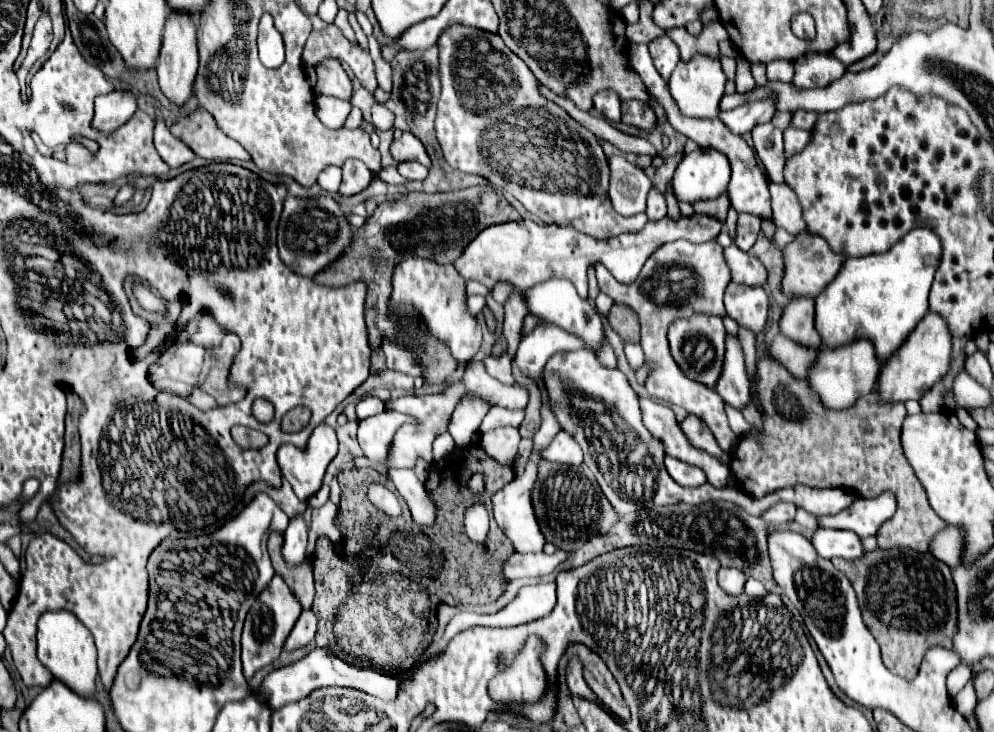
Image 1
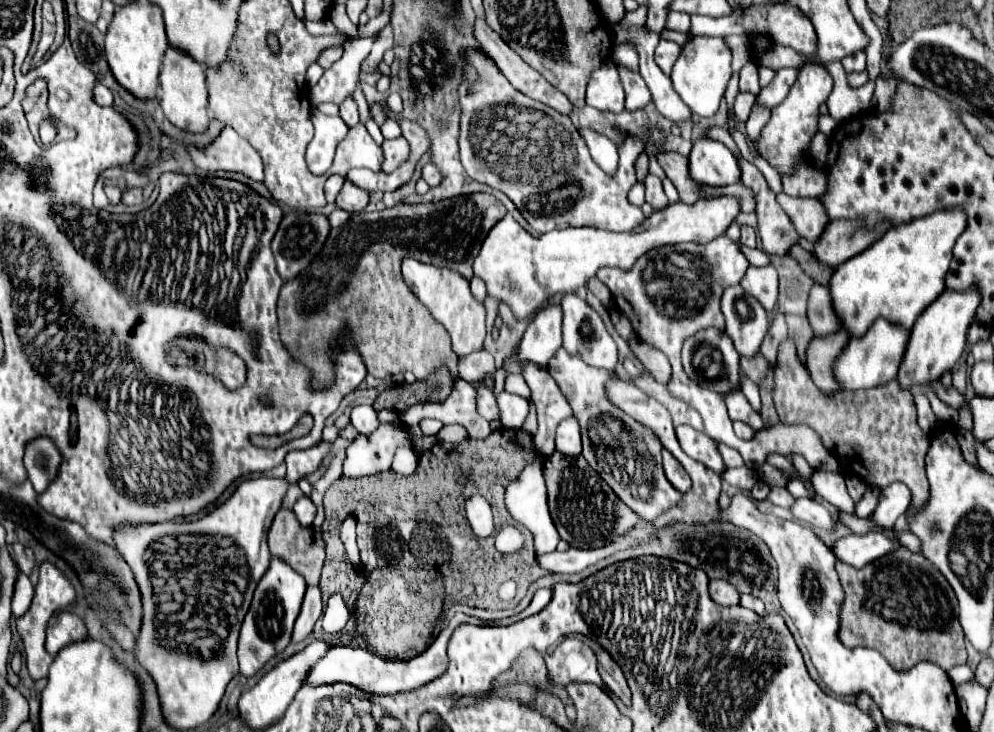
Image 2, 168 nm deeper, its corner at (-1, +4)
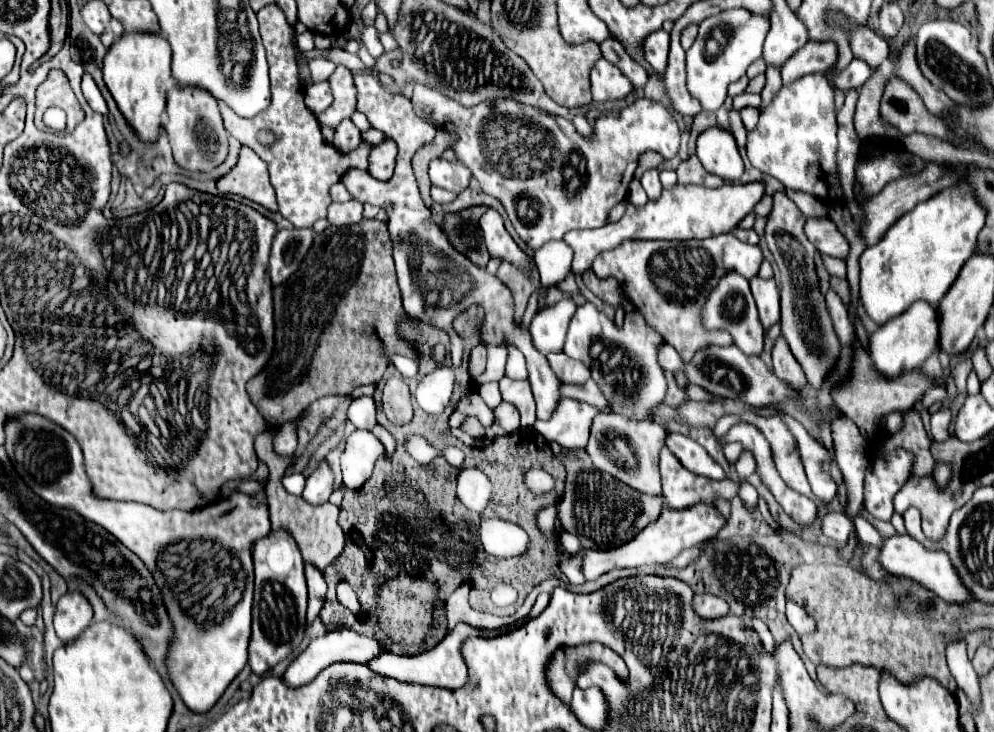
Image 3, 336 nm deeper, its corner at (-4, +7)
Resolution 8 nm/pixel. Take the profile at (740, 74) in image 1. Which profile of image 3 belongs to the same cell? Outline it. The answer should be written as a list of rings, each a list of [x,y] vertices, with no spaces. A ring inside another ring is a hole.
[[[746,106],[746,108],[740,110],[740,116],[742,116],[742,122],[744,122],[746,130],[752,130],[756,126],[758,114],[760,114],[760,110],[758,108],[752,108],[752,106]]]

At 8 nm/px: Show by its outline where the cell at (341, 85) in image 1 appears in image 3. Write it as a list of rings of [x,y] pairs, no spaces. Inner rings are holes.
[[[344,118],[340,122],[340,126],[336,128],[336,136],[334,136],[334,146],[340,152],[348,152],[352,148],[356,148],[360,144],[360,130],[356,128],[356,124],[350,118]]]

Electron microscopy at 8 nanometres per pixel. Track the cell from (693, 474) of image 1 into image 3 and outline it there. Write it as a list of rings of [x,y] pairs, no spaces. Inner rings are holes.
[[[668,448],[660,452],[660,474],[664,500],[670,508],[688,508],[696,502],[710,504],[717,498],[731,500],[738,492],[740,483],[731,479],[712,480],[694,472],[688,472]]]

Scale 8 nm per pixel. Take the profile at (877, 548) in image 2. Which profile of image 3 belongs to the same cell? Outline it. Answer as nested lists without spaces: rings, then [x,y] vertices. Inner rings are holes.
[[[898,534],[898,536],[886,538],[878,550],[878,562],[884,566],[884,570],[898,574],[898,576],[904,576],[904,578],[910,578],[910,580],[926,586],[928,590],[936,592],[940,598],[944,598],[948,602],[966,602],[972,598],[972,594],[960,582],[954,566],[950,564],[948,554],[938,552],[938,550],[936,552],[926,550],[920,542],[912,540],[912,536],[908,536],[908,534],[904,534],[904,536]]]

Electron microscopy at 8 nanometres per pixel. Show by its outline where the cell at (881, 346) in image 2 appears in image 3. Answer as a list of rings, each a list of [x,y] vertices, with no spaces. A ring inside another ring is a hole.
[[[916,302],[912,304],[904,314],[888,320],[882,324],[868,340],[868,354],[874,364],[874,368],[888,376],[894,378],[898,374],[918,370],[924,360],[936,350],[938,344],[938,322],[936,322],[936,310],[934,306],[926,302]]]

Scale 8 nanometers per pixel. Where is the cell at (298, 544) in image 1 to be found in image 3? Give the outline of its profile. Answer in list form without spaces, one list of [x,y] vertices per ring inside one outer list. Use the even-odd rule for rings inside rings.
[[[322,462],[320,468],[306,478],[306,488],[302,492],[302,498],[308,500],[308,504],[312,506],[320,506],[328,502],[330,494],[332,494],[332,472],[328,462]]]

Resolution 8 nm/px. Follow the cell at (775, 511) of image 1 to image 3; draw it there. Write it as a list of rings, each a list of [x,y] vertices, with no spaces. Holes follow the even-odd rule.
[[[828,510],[822,518],[820,518],[820,528],[824,532],[824,536],[836,540],[836,542],[846,542],[850,532],[852,532],[852,522],[846,514],[840,512],[832,512]]]

